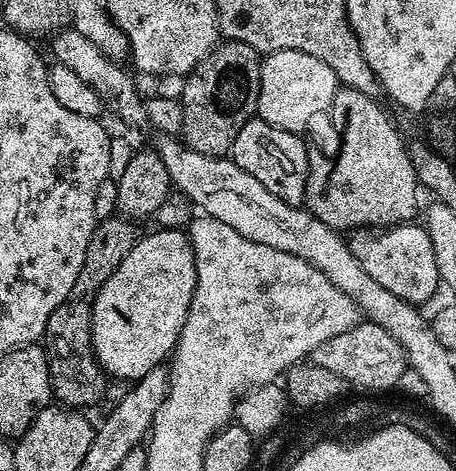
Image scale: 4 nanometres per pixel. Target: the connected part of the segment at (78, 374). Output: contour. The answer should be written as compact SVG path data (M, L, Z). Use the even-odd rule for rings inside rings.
M112 217L96 222L93 237L89 237L89 249L85 249L85 265L81 265L81 273L77 273L77 282L73 285L73 289L69 289L69 297L65 301L61 301L61 305L57 305L57 309L53 309L53 317L49 317L49 321L45 325L41 343L47 352L47 364L51 374L51 394L64 407L87 409L83 407L91 407L94 403L96 406L103 398L103 388L107 386L109 379L95 360L95 350L91 344L93 301L97 297L101 285L105 285L105 281L109 281L109 277L113 277L113 269L117 269L117 265L121 265L125 253L129 253L129 249L133 249L137 238L135 227L136 224L126 217Z

